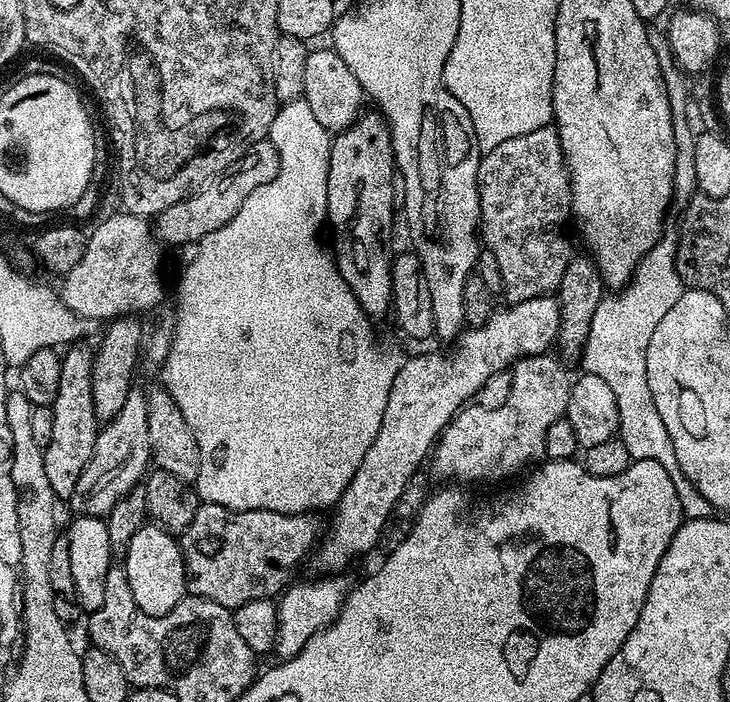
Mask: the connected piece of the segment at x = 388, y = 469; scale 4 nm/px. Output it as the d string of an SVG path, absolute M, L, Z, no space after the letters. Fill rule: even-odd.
M545 294L526 298L517 304L508 304L504 309L493 311L492 317L482 326L469 327L460 333L451 345L452 352L424 352L421 356L412 356L405 364L401 363L396 370L396 377L390 386L390 398L386 402L386 410L382 414L382 426L378 426L378 438L370 442L370 450L366 450L366 458L362 458L362 466L358 466L358 474L350 478L350 486L334 505L336 517L332 520L332 529L327 529L326 539L315 549L316 564L324 574L340 574L351 560L364 556L377 543L381 543L384 527L398 502L402 498L402 490L413 483L420 463L429 459L447 426L461 408L475 397L476 391L490 378L490 374L498 374L511 369L516 361L526 356L542 356L549 351L548 347L556 344L556 335L560 329L560 303L555 295Z

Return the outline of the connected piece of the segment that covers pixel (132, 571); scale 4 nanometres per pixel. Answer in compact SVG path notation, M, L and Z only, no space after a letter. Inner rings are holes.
M145 523L144 527L138 530L138 534L130 538L130 546L123 560L122 567L128 575L130 594L134 594L134 602L138 602L138 606L146 614L165 616L184 599L188 579L184 573L184 556L173 533L167 532L158 524Z

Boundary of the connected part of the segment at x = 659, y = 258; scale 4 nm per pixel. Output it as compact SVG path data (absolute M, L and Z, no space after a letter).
M661 235L653 243L650 251L644 253L640 260L636 261L636 268L628 277L628 283L619 289L620 296L605 295L594 310L594 316L590 318L590 334L584 343L584 351L580 353L579 363L584 363L583 371L589 376L602 378L610 391L614 393L614 402L618 402L618 439L630 450L633 460L649 460L658 462L662 470L670 477L670 483L674 485L674 491L678 493L678 506L682 506L684 520L697 520L712 516L714 509L706 498L692 485L690 478L682 474L678 466L678 458L674 454L674 442L670 442L670 434L666 434L666 422L662 422L662 414L658 414L658 406L654 406L654 394L650 394L650 386L646 382L646 346L650 346L650 334L654 334L654 326L662 322L666 310L678 302L678 298L686 290L686 285L676 272L676 242L675 235Z

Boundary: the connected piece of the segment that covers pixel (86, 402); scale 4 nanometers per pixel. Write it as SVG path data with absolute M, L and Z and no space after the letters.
M72 346L63 353L62 378L58 382L58 394L50 406L54 414L54 434L50 434L50 442L43 449L50 490L53 496L64 502L71 501L74 486L78 486L78 478L90 454L94 454L94 442L98 431L92 397L93 353L80 347L84 346Z

